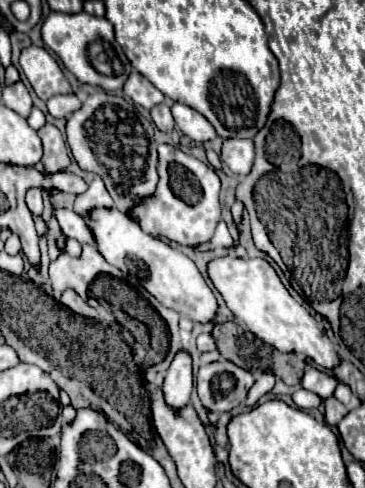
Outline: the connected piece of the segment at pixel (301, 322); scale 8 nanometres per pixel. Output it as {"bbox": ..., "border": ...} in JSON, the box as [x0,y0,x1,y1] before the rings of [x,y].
{"bbox":[209,257,339,369],"border":[[[219,257],[209,263],[209,277],[217,291],[223,295],[227,307],[233,315],[247,325],[247,329],[279,349],[281,353],[305,353],[311,361],[323,369],[335,369],[339,365],[339,355],[335,345],[329,345],[323,323],[319,323],[303,305],[299,305],[289,291],[283,287],[279,275],[265,259],[237,259],[237,257]]]}

